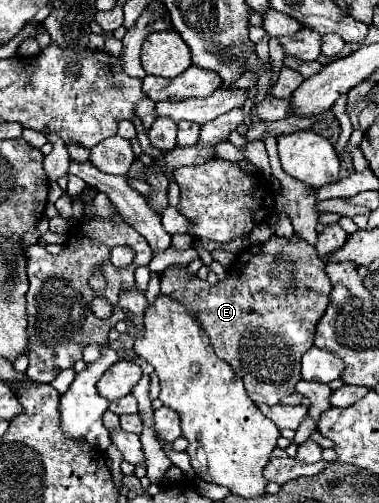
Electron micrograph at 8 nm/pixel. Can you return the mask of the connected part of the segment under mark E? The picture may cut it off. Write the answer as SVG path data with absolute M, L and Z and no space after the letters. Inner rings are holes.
M297 234L289 238L277 238L273 236L265 244L249 246L243 250L243 254L237 256L233 266L227 270L227 278L211 286L207 280L199 280L197 276L191 276L187 272L187 266L169 266L161 272L161 292L173 296L185 308L191 310L191 314L201 320L201 328L211 338L215 354L225 360L233 372L243 380L247 396L255 404L267 404L275 406L283 396L293 394L295 384L301 380L301 356L313 346L313 336L319 318L325 312L325 306L329 302L331 282L325 274L325 262L315 254L315 248L307 244ZM275 260L287 260L293 264L293 282L285 284L279 278L273 278L271 268Z

